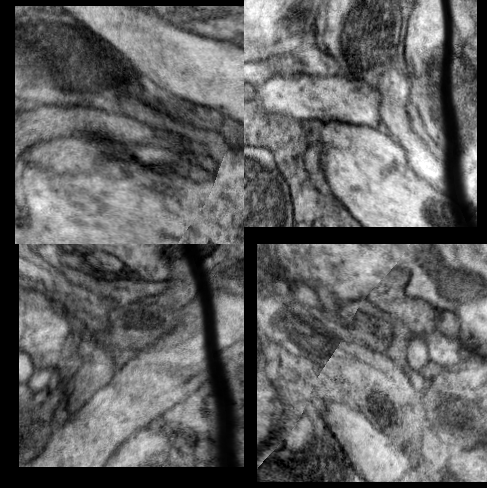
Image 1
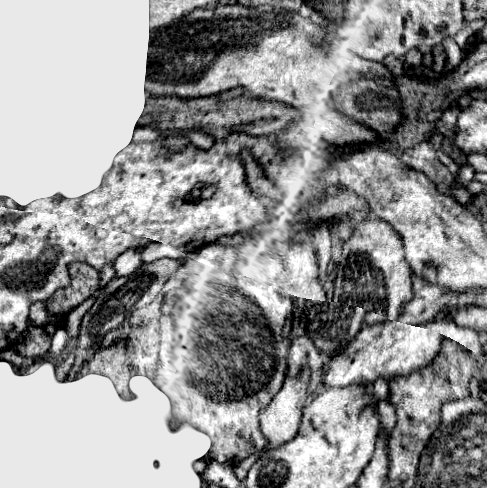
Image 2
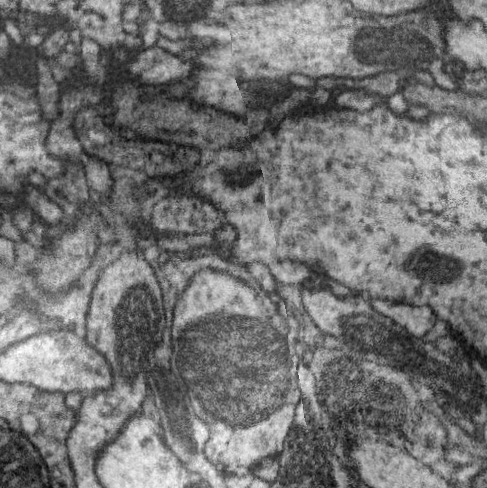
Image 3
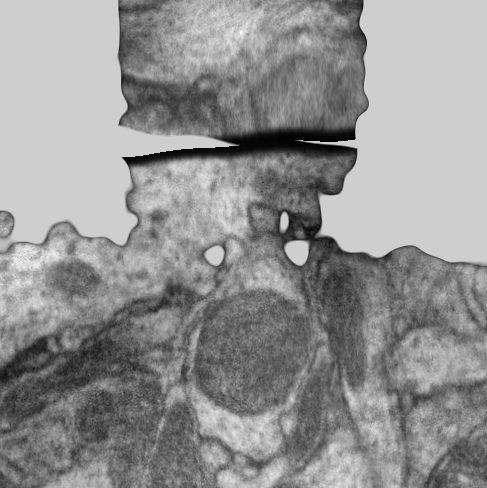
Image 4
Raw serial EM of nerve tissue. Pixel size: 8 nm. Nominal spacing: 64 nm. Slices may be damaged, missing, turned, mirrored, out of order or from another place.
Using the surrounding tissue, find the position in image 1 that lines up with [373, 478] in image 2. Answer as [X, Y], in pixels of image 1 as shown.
[332, 211]

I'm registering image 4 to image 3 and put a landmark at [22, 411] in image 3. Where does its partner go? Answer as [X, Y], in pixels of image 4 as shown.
[456, 419]

